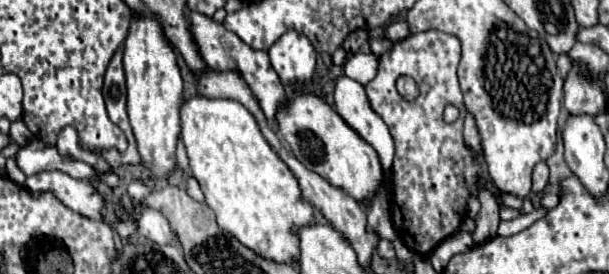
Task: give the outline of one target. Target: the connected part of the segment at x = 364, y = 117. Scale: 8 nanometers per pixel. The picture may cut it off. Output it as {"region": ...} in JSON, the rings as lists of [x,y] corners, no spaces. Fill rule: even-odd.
{"region":[[[339,77],[335,83],[335,111],[361,139],[365,139],[377,151],[383,169],[389,171],[395,153],[393,137],[383,119],[373,113],[363,85],[349,77]]]}

